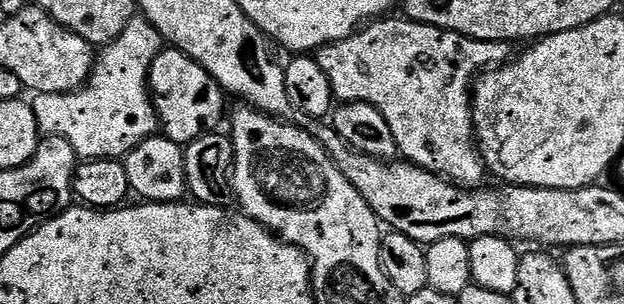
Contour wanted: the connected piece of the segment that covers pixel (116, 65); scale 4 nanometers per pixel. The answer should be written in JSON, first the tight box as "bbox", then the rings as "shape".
{"bbox":[33,18,165,160],"shape":[[[133,18],[121,30],[112,44],[95,56],[90,81],[76,92],[39,94],[33,107],[44,137],[60,136],[73,146],[76,157],[83,160],[123,158],[139,143],[160,131],[159,115],[151,102],[147,79],[153,66],[153,58],[162,52],[165,41],[151,23]]]}

